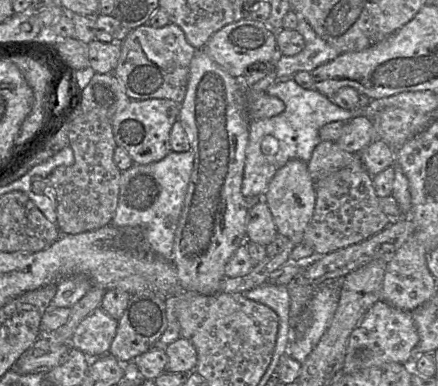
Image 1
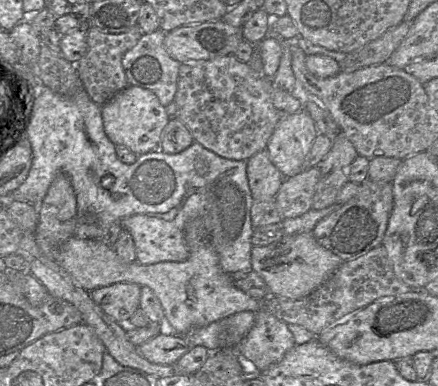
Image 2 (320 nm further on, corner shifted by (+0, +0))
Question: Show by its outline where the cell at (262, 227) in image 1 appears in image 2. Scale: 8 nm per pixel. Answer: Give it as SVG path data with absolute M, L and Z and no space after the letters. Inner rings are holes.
M262 150L247 160L247 177L253 200L275 199L283 182L283 175Z

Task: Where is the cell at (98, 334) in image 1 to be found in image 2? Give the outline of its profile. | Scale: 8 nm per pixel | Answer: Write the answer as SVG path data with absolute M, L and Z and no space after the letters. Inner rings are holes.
M118 282L96 288L90 295L105 314L126 325L139 307L140 292L141 286L137 284Z

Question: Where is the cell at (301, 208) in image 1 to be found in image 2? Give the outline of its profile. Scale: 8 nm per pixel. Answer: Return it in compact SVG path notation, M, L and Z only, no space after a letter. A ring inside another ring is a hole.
M305 109L280 120L266 151L284 178L304 170L306 156L317 135L315 122Z

